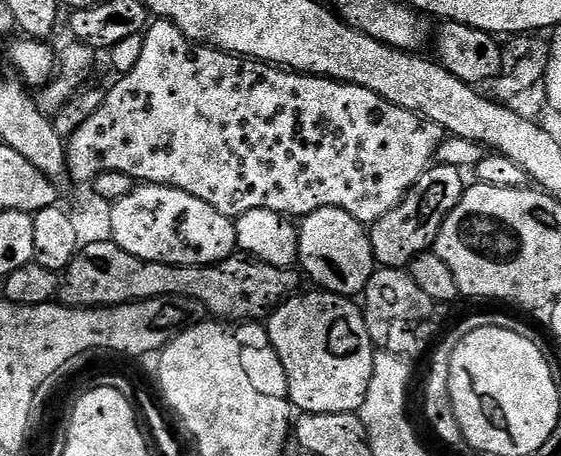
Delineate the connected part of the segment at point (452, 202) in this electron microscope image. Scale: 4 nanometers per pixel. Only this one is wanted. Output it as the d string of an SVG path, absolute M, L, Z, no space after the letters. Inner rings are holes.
M436 164L410 189L388 214L371 225L372 253L381 269L407 269L415 256L435 245L442 222L458 206L466 187L465 173L454 166Z

